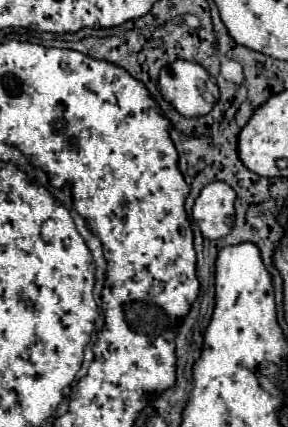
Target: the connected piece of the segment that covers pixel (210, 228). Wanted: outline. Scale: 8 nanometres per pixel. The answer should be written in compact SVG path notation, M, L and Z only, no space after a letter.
M213 181L203 187L193 205L193 219L197 221L203 237L225 237L235 221L235 189L225 181Z

